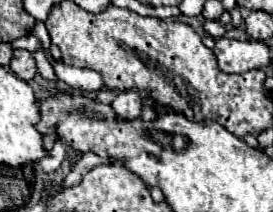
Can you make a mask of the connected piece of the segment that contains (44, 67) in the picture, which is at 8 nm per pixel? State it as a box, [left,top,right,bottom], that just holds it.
[34,52,56,80]

